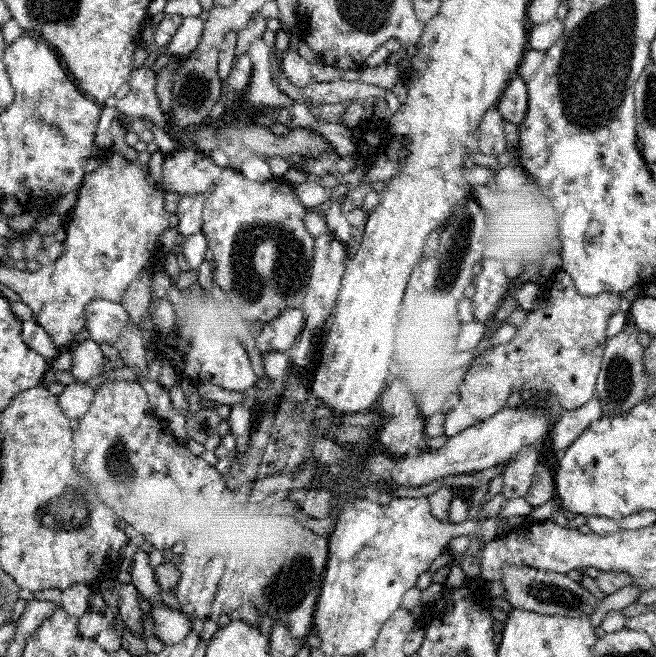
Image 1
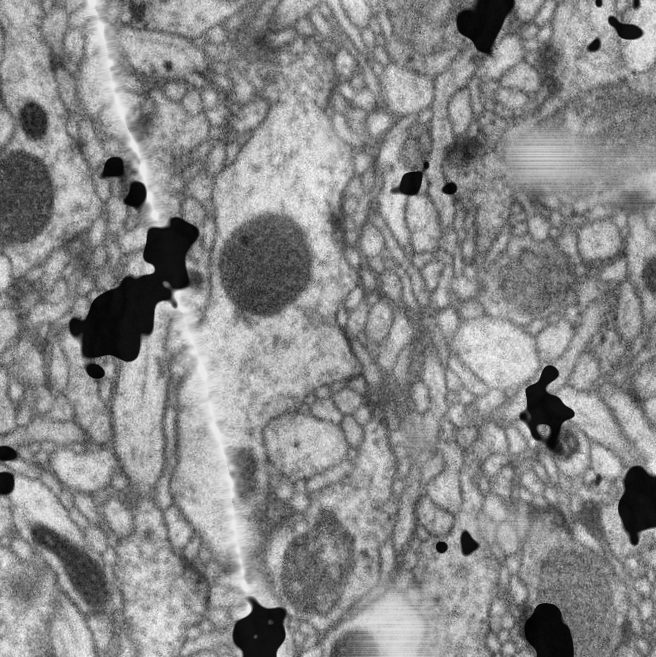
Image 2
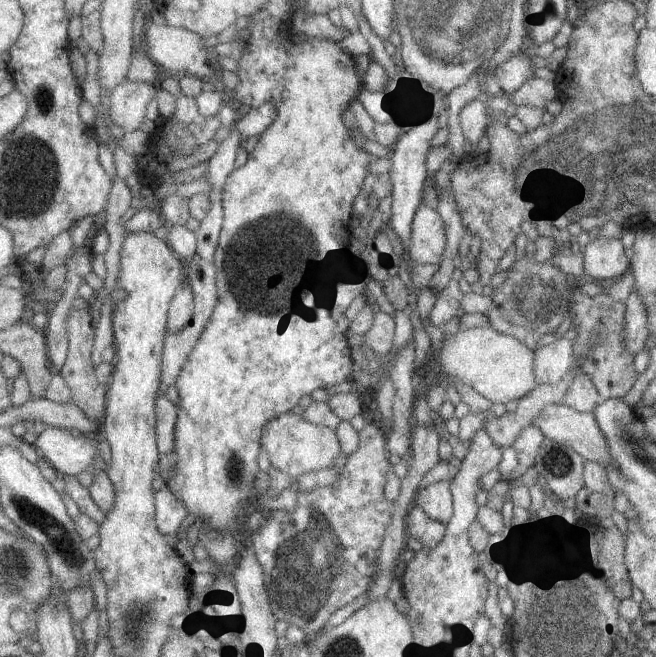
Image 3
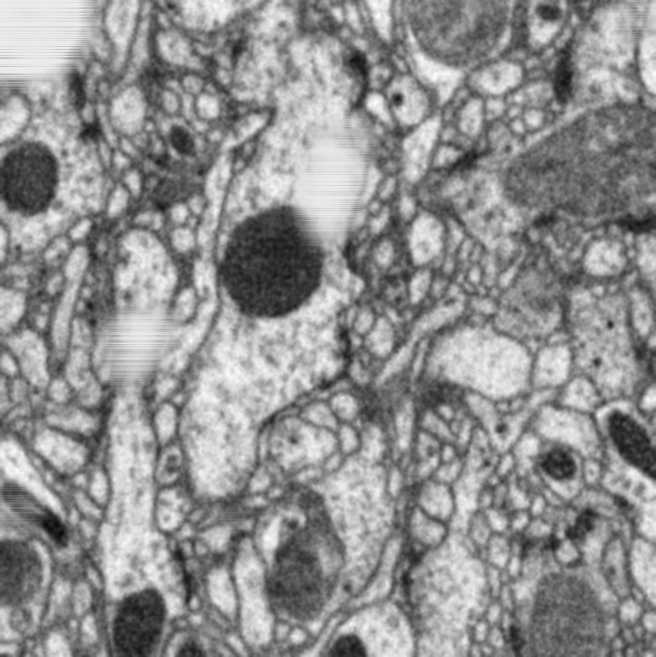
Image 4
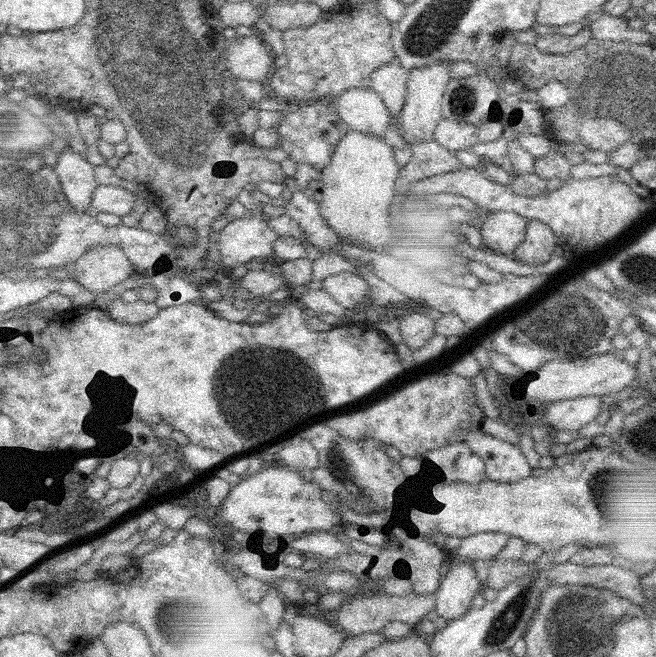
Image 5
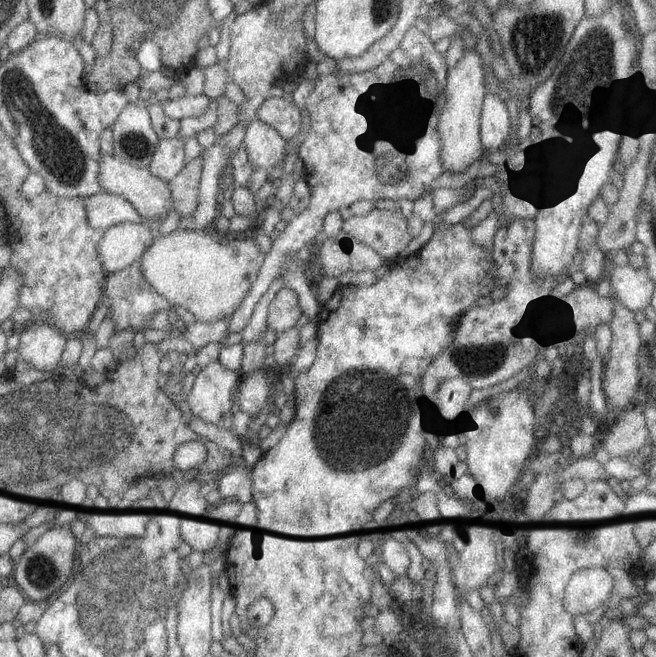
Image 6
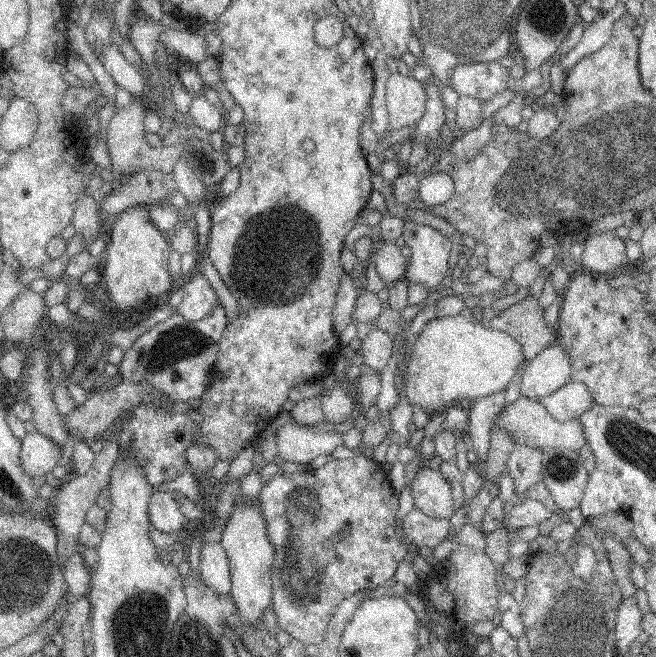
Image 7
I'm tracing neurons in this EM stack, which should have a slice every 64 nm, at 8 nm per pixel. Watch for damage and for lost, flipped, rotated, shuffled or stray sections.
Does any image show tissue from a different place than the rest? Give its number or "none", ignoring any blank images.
1

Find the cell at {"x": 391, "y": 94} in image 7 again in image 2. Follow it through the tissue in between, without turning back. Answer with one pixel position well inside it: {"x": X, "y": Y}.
{"x": 404, "y": 93}

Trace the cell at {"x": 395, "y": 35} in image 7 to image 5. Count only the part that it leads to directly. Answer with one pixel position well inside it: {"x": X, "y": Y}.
{"x": 1, "y": 296}

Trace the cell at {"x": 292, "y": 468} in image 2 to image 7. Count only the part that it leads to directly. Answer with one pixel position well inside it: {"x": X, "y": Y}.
{"x": 300, "y": 444}

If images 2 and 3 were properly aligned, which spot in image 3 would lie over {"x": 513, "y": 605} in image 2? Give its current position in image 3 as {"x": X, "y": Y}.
{"x": 498, "y": 619}

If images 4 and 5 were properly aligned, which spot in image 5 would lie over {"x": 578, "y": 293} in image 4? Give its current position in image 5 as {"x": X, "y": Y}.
{"x": 286, "y": 85}

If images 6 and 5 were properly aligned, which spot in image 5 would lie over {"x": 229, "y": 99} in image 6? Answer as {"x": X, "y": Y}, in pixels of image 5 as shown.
{"x": 537, "y": 187}

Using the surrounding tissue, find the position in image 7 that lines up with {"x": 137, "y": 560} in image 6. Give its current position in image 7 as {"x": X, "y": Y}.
{"x": 457, "y": 48}

